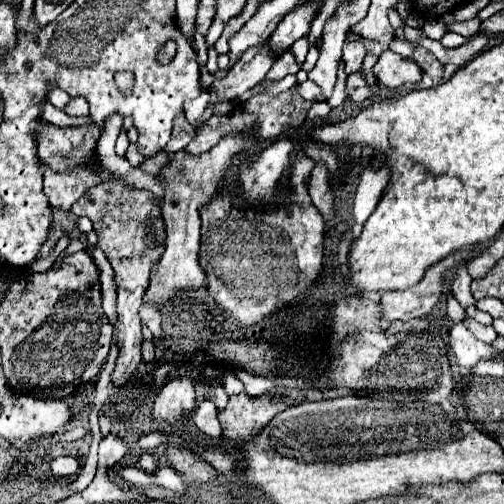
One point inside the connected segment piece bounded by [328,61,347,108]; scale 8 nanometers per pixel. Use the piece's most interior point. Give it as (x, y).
(339, 95)

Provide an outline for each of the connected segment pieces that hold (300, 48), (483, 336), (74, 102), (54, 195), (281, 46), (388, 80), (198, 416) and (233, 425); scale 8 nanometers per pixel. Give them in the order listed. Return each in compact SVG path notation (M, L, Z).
M303 37L301 41L297 41L297 43L291 47L291 53L295 55L295 63L297 63L299 67L303 65L307 51L309 51L309 43L307 43L307 39L305 39L305 37Z
M463 317L463 323L467 325L467 329L469 329L477 339L481 339L481 341L485 341L485 343L493 343L493 341L497 339L497 333L495 333L495 329L493 329L491 325L479 325L477 321L473 321L473 319L469 319L469 317Z
M75 97L75 99L71 99L71 103L65 107L65 113L67 113L67 115L73 115L73 117L89 115L89 103L87 103L83 97Z
M43 165L45 179L45 195L55 209L69 211L71 205L93 185L101 183L101 179L89 169L75 169L69 173L55 173Z
M309 1L283 17L283 21L277 25L277 29L269 39L273 57L279 57L283 51L287 51L297 39L301 39L309 31L309 25L317 13L317 7L319 7L319 1Z
M385 51L379 61L373 67L377 79L387 85L389 89L397 89L405 83L421 83L423 73L421 67L417 67L417 63L413 63L413 59L405 59L393 51Z
M201 401L195 407L195 411L191 411L189 419L205 435L209 435L213 439L221 439L221 425L219 425L219 419L217 419L217 409L211 401Z
M241 393L229 399L223 411L223 437L229 441L243 441L259 433L277 413L285 411L289 405L273 403L267 395L251 399Z

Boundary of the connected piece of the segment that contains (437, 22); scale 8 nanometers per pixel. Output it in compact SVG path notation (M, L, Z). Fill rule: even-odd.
M433 19L433 21L425 21L423 33L435 41L439 41L445 33L449 33L449 25L443 19Z

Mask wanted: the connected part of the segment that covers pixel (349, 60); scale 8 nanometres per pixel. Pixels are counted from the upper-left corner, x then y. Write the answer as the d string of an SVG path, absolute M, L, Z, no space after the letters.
M347 41L343 45L342 59L345 61L345 73L351 75L351 73L357 73L353 69L347 69L347 67L359 67L363 63L363 57L365 57L365 47L363 43L357 43L357 41Z

